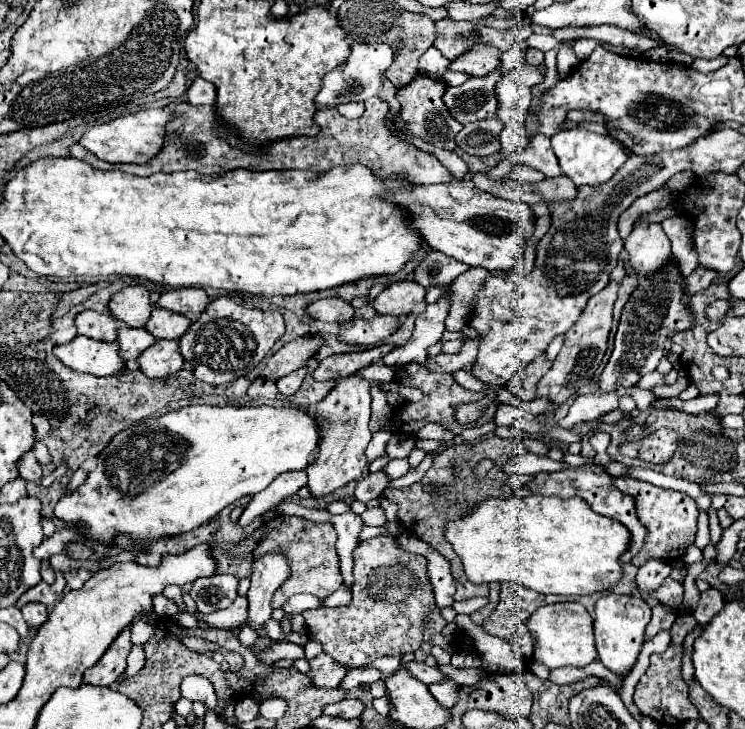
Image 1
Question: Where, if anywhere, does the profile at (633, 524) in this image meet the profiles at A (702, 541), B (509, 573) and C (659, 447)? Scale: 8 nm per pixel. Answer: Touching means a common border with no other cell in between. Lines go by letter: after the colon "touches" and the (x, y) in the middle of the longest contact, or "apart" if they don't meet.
A: apart
B: touches (595, 512)
C: apart

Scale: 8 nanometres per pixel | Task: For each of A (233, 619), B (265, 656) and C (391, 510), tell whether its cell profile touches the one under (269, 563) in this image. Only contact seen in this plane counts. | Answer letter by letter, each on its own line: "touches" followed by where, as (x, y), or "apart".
A: touches (248, 607)
B: touches (264, 648)
C: apart

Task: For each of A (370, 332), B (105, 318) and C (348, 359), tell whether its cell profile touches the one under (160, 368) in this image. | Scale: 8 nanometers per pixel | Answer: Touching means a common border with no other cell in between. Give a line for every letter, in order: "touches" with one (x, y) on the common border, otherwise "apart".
A: apart
B: apart
C: apart

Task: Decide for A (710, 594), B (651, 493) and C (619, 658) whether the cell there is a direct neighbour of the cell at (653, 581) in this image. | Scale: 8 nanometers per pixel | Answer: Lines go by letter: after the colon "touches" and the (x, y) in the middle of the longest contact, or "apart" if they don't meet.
A: apart
B: touches (655, 558)
C: touches (643, 600)

